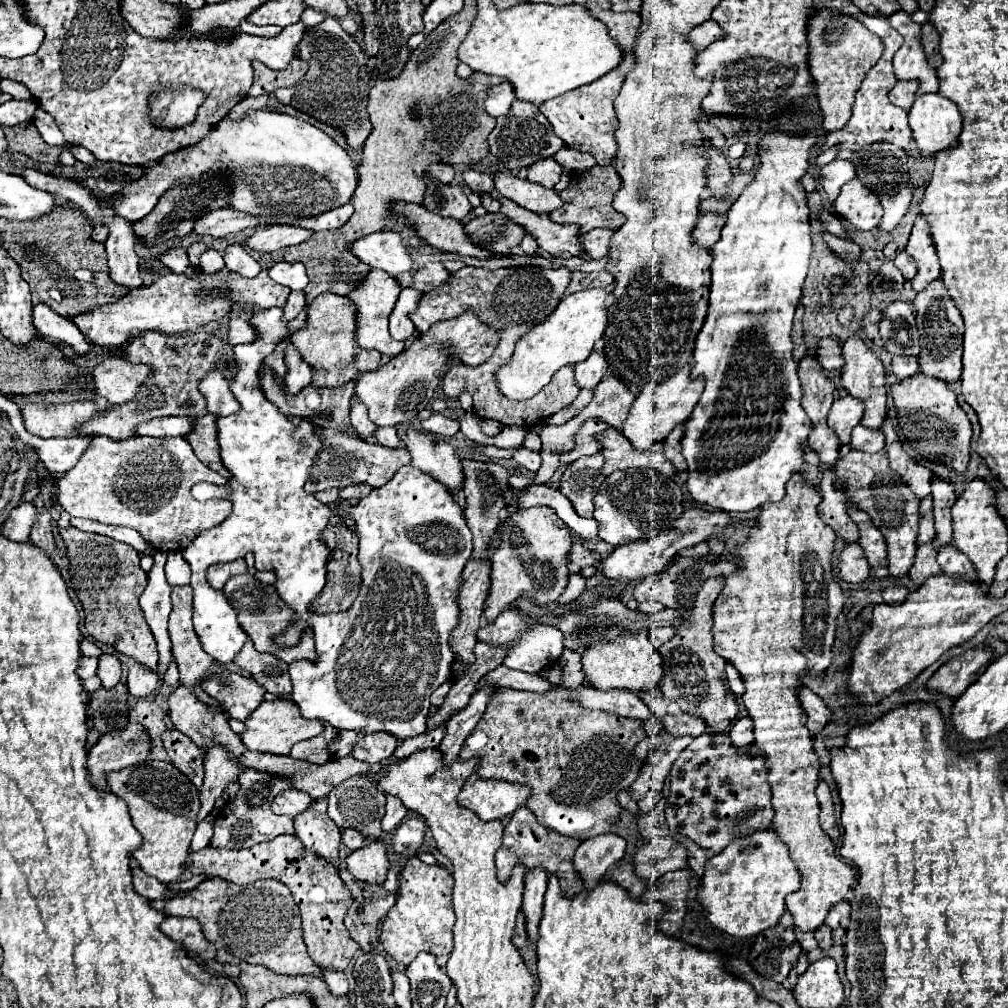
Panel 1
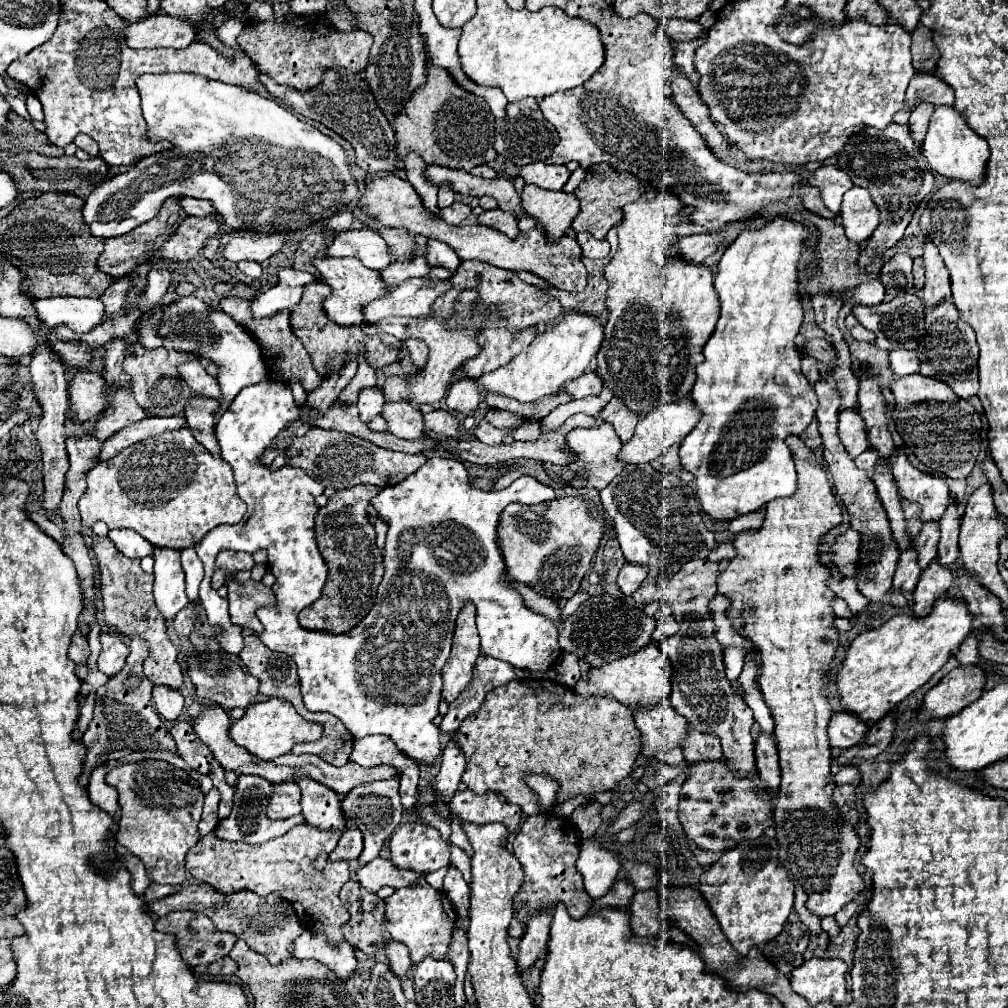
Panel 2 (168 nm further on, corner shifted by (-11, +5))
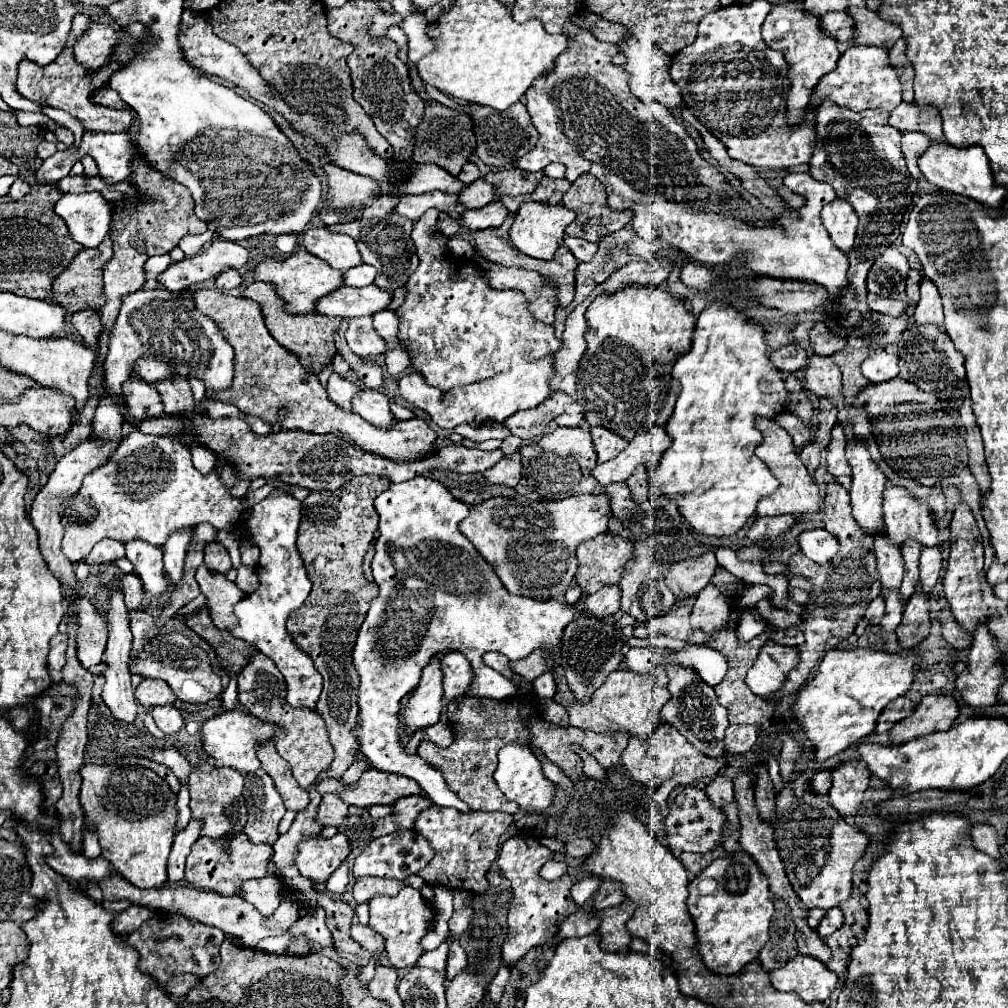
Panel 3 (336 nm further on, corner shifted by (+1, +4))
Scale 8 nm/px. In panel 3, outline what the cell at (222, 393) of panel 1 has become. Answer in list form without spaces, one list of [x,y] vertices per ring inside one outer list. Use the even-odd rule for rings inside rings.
[[[142,358],[136,364],[136,370],[138,370],[138,376],[148,384],[154,384],[158,380],[172,380],[176,376],[176,372],[168,364],[154,358]]]

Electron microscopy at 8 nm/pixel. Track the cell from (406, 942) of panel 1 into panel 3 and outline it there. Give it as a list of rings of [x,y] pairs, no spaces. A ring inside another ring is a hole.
[[[404,886],[396,896],[376,896],[370,900],[370,928],[384,936],[386,958],[394,968],[412,968],[424,954],[420,940],[428,934],[434,922],[432,906],[412,886]]]

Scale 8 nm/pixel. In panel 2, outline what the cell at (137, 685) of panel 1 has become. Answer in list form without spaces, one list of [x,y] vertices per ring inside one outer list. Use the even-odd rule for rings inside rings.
[[[164,685],[154,687],[152,701],[156,705],[156,713],[160,717],[164,717],[166,721],[176,721],[182,713],[182,707],[184,707],[184,697],[178,691],[164,689]]]

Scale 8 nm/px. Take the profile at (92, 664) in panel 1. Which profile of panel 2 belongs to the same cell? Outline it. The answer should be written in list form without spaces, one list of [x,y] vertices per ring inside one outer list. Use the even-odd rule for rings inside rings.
[[[74,633],[72,643],[70,643],[70,649],[68,649],[68,657],[70,657],[76,665],[80,665],[82,661],[86,661],[86,659],[88,659],[88,655],[90,655],[90,647],[88,647],[88,643],[86,643],[84,635]]]

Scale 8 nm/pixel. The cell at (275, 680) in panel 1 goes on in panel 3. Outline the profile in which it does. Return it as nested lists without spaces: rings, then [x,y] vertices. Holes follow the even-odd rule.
[[[256,652],[250,658],[248,666],[244,666],[244,670],[238,674],[238,702],[250,714],[256,714],[266,722],[274,722],[284,728],[280,738],[274,742],[276,750],[290,764],[292,774],[300,784],[300,788],[308,788],[320,776],[320,772],[332,764],[334,750],[328,740],[328,732],[322,716],[310,708],[292,708],[286,704],[284,698],[286,698],[284,676],[266,654]]]

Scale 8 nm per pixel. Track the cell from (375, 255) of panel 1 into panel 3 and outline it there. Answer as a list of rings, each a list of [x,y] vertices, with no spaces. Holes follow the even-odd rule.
[[[310,228],[302,236],[304,246],[310,254],[328,262],[332,268],[350,270],[352,266],[360,266],[362,258],[356,246],[356,240],[344,234],[334,234],[328,228]]]

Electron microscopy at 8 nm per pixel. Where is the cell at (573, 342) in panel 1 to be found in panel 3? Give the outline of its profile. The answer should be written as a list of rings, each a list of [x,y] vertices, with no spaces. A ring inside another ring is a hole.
[[[544,356],[538,360],[520,360],[508,372],[496,374],[476,384],[466,384],[442,392],[434,386],[428,386],[420,374],[410,372],[404,374],[400,380],[400,394],[414,406],[426,410],[440,428],[454,428],[458,424],[480,426],[482,422],[488,420],[502,422],[518,410],[526,410],[542,404],[550,394],[548,382],[552,380],[552,374],[554,374],[554,360],[552,356]]]

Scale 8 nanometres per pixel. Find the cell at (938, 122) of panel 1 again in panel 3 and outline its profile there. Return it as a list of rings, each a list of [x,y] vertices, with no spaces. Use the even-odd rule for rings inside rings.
[[[932,142],[924,154],[920,154],[918,168],[924,174],[924,178],[932,184],[936,184],[940,190],[954,192],[968,196],[972,200],[982,202],[988,208],[998,208],[1004,198],[1004,188],[994,184],[990,162],[980,146],[968,146],[968,148],[956,148],[946,142]]]

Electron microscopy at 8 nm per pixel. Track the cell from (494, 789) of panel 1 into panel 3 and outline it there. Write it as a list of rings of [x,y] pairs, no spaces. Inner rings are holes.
[[[436,804],[428,810],[422,810],[422,814],[414,822],[414,828],[432,844],[436,856],[424,870],[418,872],[418,876],[422,876],[432,886],[472,890],[474,894],[482,894],[488,888],[486,872],[498,856],[500,836],[508,830],[512,820],[514,818],[510,814],[480,810],[458,812],[454,808]]]

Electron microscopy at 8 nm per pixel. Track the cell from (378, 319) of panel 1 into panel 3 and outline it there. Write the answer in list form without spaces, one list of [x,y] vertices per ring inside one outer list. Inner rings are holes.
[[[300,250],[296,254],[292,254],[288,260],[278,262],[278,260],[270,260],[264,258],[252,272],[252,276],[256,280],[264,280],[264,282],[272,282],[276,284],[276,294],[282,296],[286,300],[286,310],[290,314],[308,314],[308,312],[316,312],[316,302],[324,296],[330,294],[332,290],[338,290],[340,286],[344,286],[344,274],[332,266],[326,266],[326,262],[322,262],[320,258],[308,254],[306,250]]]

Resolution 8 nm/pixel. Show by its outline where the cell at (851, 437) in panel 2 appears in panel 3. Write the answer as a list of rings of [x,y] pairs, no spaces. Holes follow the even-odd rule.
[[[832,432],[832,440],[826,446],[826,462],[828,462],[828,472],[838,478],[842,474],[850,474],[850,466],[848,460],[844,456],[844,448],[846,448],[846,434],[840,432]]]

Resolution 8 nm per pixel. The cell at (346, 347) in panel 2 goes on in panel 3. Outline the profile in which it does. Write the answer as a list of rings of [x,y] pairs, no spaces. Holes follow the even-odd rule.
[[[270,282],[248,284],[244,288],[244,296],[256,300],[262,306],[262,314],[264,314],[270,334],[276,338],[276,342],[280,342],[286,350],[290,350],[292,354],[296,354],[300,358],[300,364],[304,366],[304,370],[308,370],[312,374],[320,374],[320,370],[332,362],[332,358],[336,354],[332,336],[340,326],[340,318],[328,318],[328,316],[314,314],[314,312],[306,314],[306,316],[288,314],[284,310],[284,300],[280,296],[276,296],[276,286],[272,286]]]

